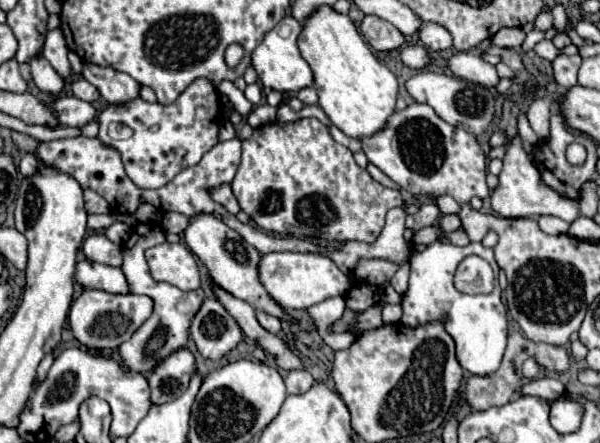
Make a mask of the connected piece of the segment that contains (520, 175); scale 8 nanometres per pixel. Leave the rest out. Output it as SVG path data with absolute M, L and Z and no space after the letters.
M519 136L511 140L503 160L505 160L505 170L501 170L499 184L491 192L491 206L493 206L495 214L499 214L503 218L525 218L525 216L549 214L549 216L563 218L569 224L579 216L579 202L577 200L565 198L559 192L555 192L553 188L549 188L547 184L543 184L539 168L535 166L535 162L531 162L527 158Z

